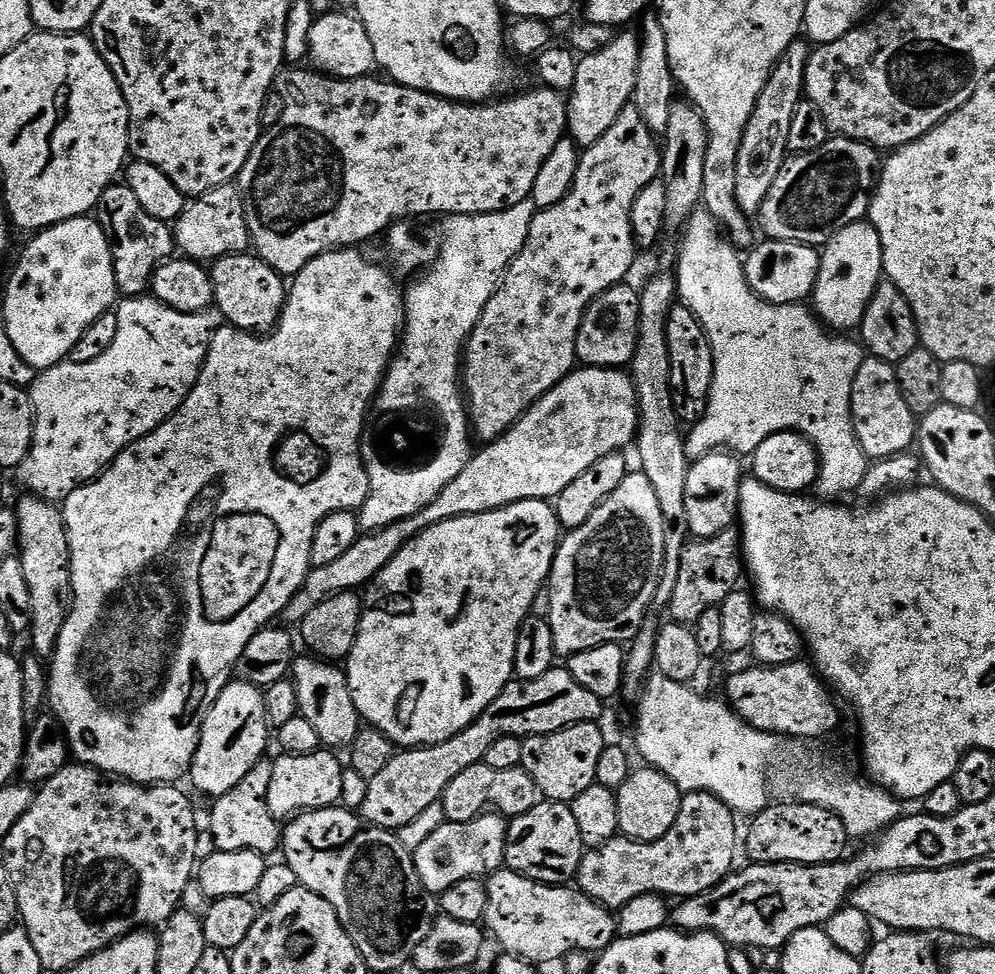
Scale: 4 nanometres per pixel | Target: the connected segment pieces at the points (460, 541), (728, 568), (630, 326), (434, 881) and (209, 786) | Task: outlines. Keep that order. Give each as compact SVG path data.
M523 500L493 512L438 522L408 541L402 550L398 550L395 558L374 577L363 593L358 638L346 661L350 694L354 698L354 706L360 712L361 721L386 734L389 742L393 745L400 744L396 746L404 750L446 742L446 738L454 738L454 734L466 730L466 726L473 724L482 714L482 710L486 710L486 706L490 706L490 702L494 702L494 698L498 698L498 694L502 694L509 680L513 679L512 667L516 657L518 630L532 615L531 606L534 604L534 598L537 597L538 590L547 585L548 577L552 575L552 563L561 539L562 529L556 517L555 507L546 500Z
M729 530L709 540L693 539L682 550L678 566L678 583L674 585L674 598L668 604L667 615L678 624L695 626L706 610L719 608L728 595L737 591L742 576L742 560L738 555L738 536Z
M625 282L622 284L616 284L610 290L606 290L598 298L594 298L590 302L590 306L584 312L584 317L582 318L582 326L578 330L578 338L576 339L576 358L577 361L583 367L586 368L618 368L623 369L625 366L631 365L634 354L636 353L636 347L638 346L638 326L640 325L640 294L639 291L634 287L631 288L631 283Z
M489 810L484 815L470 822L450 824L445 822L441 828L434 830L422 846L414 853L418 878L426 891L439 894L450 890L454 882L462 882L462 878L487 877L505 867L504 851L506 850L506 834L509 821L505 817Z
M233 679L218 694L214 706L206 714L200 731L200 741L192 759L190 781L204 796L215 798L234 790L259 760L265 759L270 744L270 725L266 718L264 693L254 684Z

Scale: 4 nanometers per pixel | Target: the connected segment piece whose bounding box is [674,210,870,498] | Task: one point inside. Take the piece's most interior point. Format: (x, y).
(777, 368)

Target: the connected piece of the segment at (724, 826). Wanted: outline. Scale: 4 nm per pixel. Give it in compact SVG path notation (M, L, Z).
M683 793L678 818L674 826L670 826L670 831L662 834L662 838L649 844L617 838L606 842L600 848L585 851L575 883L579 891L585 892L591 900L596 900L602 907L613 910L622 909L628 902L644 894L658 894L665 898L697 896L706 890L717 888L733 871L732 863L736 860L736 820L738 820L737 813L714 794Z

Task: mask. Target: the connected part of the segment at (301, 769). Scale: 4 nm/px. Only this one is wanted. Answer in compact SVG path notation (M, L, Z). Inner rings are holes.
M321 750L310 754L280 754L272 760L270 774L270 794L266 794L266 802L270 806L270 814L278 822L287 822L302 812L313 812L319 808L330 808L340 804L342 794L342 774L345 765L335 751Z

